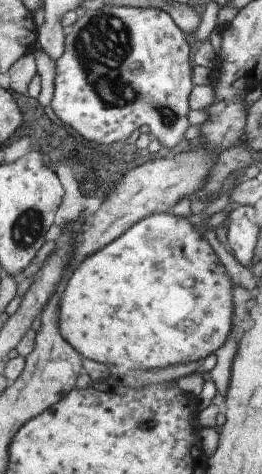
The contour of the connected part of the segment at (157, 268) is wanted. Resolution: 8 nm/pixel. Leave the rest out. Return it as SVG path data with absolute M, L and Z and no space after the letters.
M154 212L146 217L140 218L136 223L127 227L113 242L101 247L94 254L87 256L68 275L66 283L59 295L59 332L62 337L75 348L82 357L92 359L104 365L116 365L126 369L158 369L158 367L170 367L180 363L192 363L208 357L214 353L223 343L232 327L232 300L230 290L230 277L226 274L224 267L218 261L214 251L208 246L204 239L190 222L189 217L179 217L170 212Z

